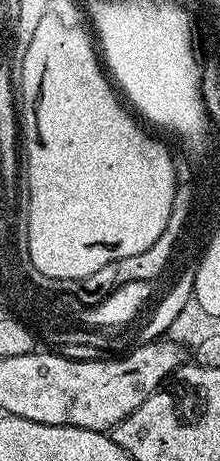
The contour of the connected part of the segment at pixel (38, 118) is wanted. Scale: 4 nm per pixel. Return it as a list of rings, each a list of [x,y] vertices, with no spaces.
[[[48,20],[44,30],[40,32],[40,36],[36,38],[36,43],[30,45],[30,54],[26,54],[26,102],[20,107],[20,118],[22,114],[22,130],[26,133],[26,152],[24,148],[24,163],[26,165],[26,176],[28,180],[28,188],[30,189],[30,211],[28,212],[28,248],[30,249],[32,264],[44,274],[44,276],[54,278],[82,278],[91,276],[92,272],[99,271],[106,264],[113,261],[124,260],[125,257],[133,256],[137,253],[144,252],[145,249],[150,249],[153,244],[158,241],[167,233],[168,227],[171,225],[169,214],[176,204],[175,190],[178,186],[179,175],[174,175],[174,158],[170,155],[170,150],[158,138],[153,138],[148,131],[147,127],[127,107],[124,105],[123,99],[120,97],[119,91],[112,85],[111,79],[108,77],[107,71],[104,69],[103,63],[100,61],[99,51],[96,49],[96,42],[93,37],[88,33],[88,30],[74,30],[74,26],[66,26],[66,22],[59,20]]]

